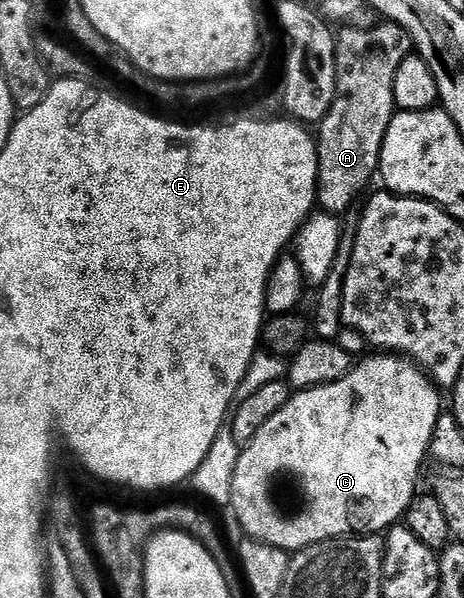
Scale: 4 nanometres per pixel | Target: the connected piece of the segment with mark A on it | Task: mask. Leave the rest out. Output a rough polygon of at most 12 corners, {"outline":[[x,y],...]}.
{"outline":[[396,21],[336,34],[337,94],[315,129],[317,205],[376,178],[407,56]]}

